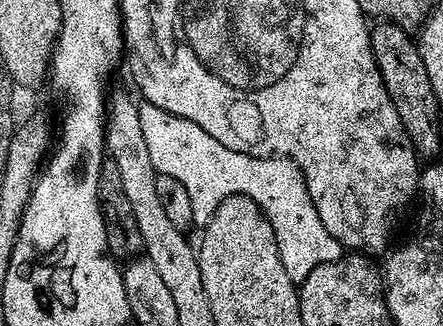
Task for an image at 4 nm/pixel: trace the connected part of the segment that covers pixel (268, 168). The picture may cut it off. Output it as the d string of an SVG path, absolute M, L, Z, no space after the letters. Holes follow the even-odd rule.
M154 104L140 105L139 123L143 125L143 138L147 142L155 170L162 176L179 178L195 202L201 200L205 188L229 188L225 190L237 194L242 189L249 190L252 184L261 180L265 189L262 190L260 199L267 205L279 258L285 261L289 276L304 278L311 274L311 270L315 270L315 266L341 259L342 246L335 238L331 238L331 234L327 234L327 226L319 222L319 210L315 210L315 202L311 202L307 186L304 182L289 184L291 164L284 156L262 158L236 152L223 146L223 142L215 142L215 138L211 138L207 130L195 126L195 122L179 118L167 110L159 110L159 106ZM237 176L242 176L242 180ZM241 184L245 188L241 188Z

